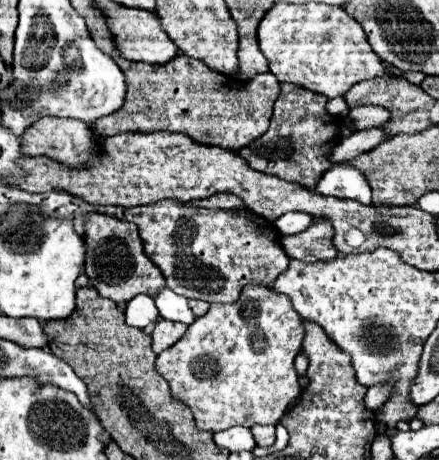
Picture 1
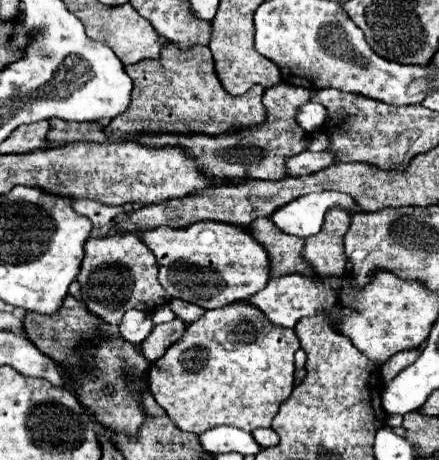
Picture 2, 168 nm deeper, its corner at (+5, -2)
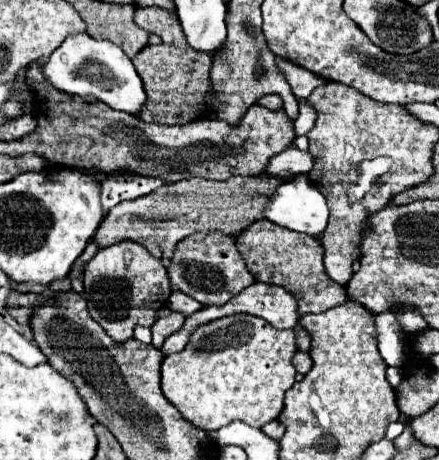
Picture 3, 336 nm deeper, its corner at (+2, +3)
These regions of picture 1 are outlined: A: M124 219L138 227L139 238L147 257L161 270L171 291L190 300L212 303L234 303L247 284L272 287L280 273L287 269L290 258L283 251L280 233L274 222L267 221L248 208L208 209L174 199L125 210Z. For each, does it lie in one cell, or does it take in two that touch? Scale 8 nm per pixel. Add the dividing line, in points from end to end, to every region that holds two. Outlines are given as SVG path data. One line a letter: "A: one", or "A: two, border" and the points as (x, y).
A: one

